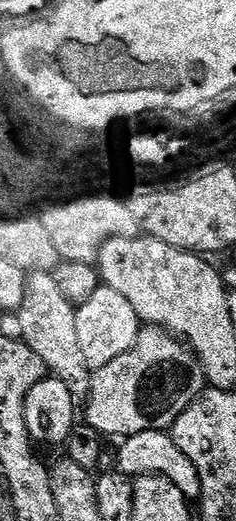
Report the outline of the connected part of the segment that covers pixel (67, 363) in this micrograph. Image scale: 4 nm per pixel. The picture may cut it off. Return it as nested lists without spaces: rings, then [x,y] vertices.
[[[36,273],[29,278],[24,306],[18,312],[21,331],[19,334],[24,342],[42,357],[45,368],[53,376],[72,385],[87,384],[90,379],[90,368],[83,353],[83,343],[79,340],[76,308],[77,304],[68,300],[66,293],[62,293],[62,285],[58,285],[55,274]]]

